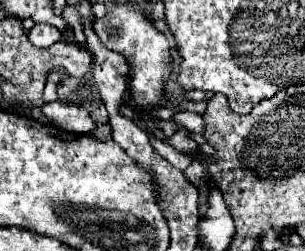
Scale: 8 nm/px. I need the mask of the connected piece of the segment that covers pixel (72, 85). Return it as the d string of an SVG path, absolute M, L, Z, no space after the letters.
M65 75L57 83L57 95L61 101L69 101L73 105L85 107L89 111L91 119L95 121L95 125L107 123L107 111L105 111L103 99L99 97L99 91L89 77L77 79L73 75Z

